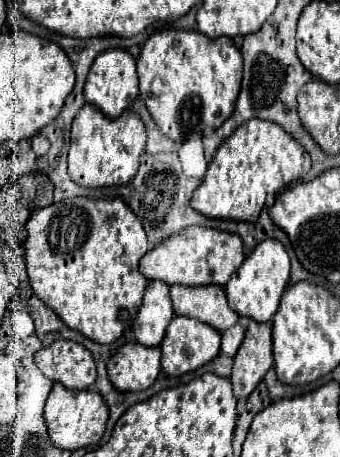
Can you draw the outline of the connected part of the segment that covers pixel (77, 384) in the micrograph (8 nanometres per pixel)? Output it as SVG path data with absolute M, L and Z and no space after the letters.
M56 341L42 347L36 353L34 363L48 379L74 391L84 391L96 381L96 363L92 353L74 341Z

